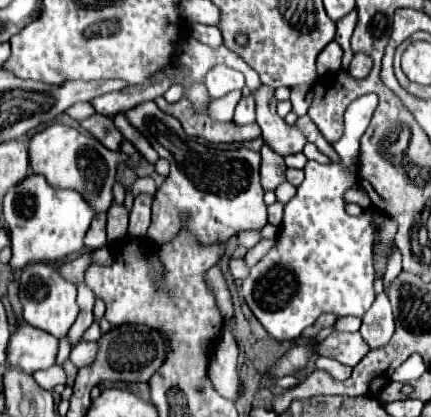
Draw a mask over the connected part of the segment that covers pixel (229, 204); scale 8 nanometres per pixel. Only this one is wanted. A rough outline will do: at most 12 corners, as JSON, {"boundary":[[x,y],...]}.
{"boundary":[[156,102],[126,118],[170,162],[150,244],[268,220],[260,152],[214,150]]}

